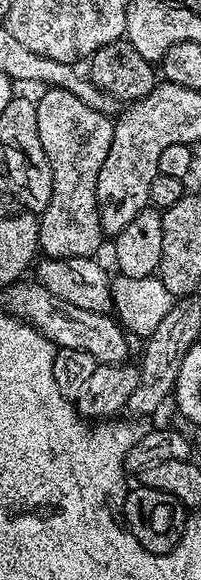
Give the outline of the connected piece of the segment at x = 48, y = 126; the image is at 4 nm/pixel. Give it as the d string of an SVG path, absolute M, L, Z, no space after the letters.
M47 87L40 93L43 94L37 97L37 131L41 134L41 147L45 147L53 171L53 195L49 195L49 207L45 207L39 217L39 248L43 257L95 257L99 244L105 240L97 203L97 175L101 175L105 155L109 155L115 126L108 114L93 111L93 107L81 103L81 99L69 91Z

